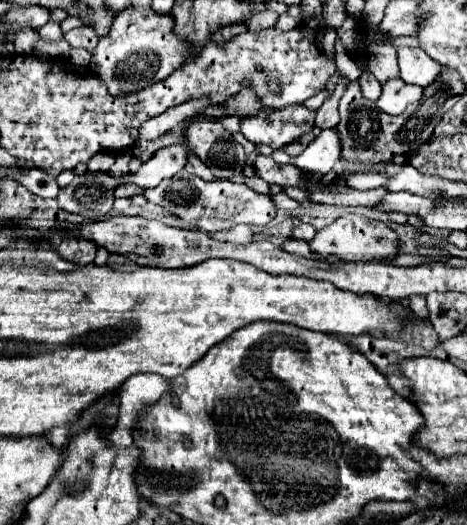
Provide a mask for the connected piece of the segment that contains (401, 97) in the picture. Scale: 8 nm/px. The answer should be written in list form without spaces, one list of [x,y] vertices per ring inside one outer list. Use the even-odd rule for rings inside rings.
[[[400,77],[382,83],[382,95],[376,101],[376,107],[388,115],[402,113],[410,103],[420,101],[422,87],[404,83]]]

